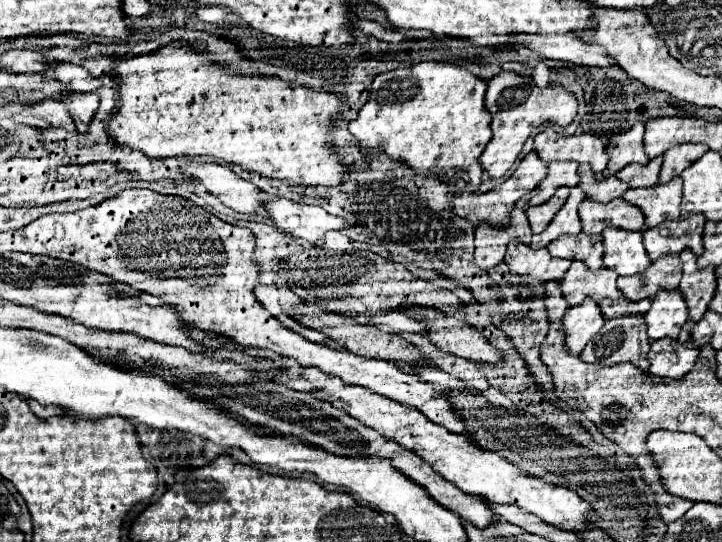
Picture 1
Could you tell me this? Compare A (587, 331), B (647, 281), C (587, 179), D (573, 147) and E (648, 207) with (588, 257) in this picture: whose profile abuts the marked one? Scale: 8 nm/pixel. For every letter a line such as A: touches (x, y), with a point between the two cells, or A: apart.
A: apart
B: apart
C: apart
D: apart
E: apart

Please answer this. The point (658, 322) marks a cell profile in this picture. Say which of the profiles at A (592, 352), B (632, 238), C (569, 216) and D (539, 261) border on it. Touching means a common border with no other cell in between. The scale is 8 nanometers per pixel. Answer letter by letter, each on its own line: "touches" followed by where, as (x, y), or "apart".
A: touches (646, 330)
B: apart
C: apart
D: apart

